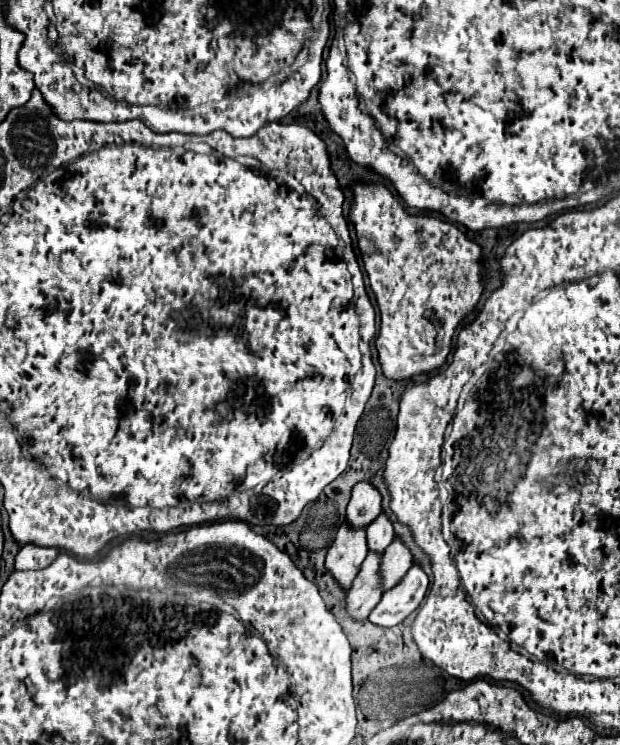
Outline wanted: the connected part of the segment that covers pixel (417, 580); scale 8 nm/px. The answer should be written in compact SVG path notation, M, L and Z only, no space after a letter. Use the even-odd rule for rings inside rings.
M414 562L412 568L406 572L406 576L394 588L382 594L382 600L370 612L368 620L384 628L400 624L406 616L410 616L420 606L426 588L428 588L428 576L422 570L422 566Z

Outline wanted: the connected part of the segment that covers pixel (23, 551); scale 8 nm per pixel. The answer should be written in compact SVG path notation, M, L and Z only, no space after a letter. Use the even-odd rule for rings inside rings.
M26 544L20 548L16 554L16 570L42 570L54 562L58 556L58 548L44 548L44 546L34 546Z

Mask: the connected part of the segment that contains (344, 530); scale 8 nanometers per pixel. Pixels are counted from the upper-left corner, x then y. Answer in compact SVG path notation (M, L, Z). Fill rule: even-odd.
M344 522L338 528L338 534L326 556L326 568L340 582L342 588L350 588L362 560L366 558L366 552L366 528L354 528L348 522Z

